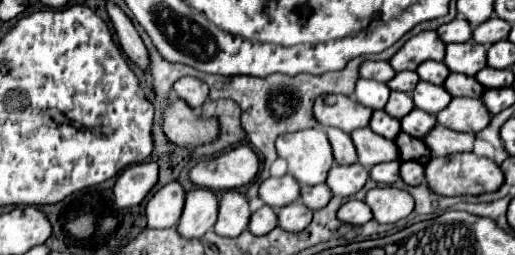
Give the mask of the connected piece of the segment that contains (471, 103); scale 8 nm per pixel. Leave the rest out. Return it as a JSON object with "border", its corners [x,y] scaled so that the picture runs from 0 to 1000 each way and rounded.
{"border":[[[880,384],[876,408],[849,447],[849,478],[883,518],[934,518],[953,471],[950,431],[926,384]]]}

